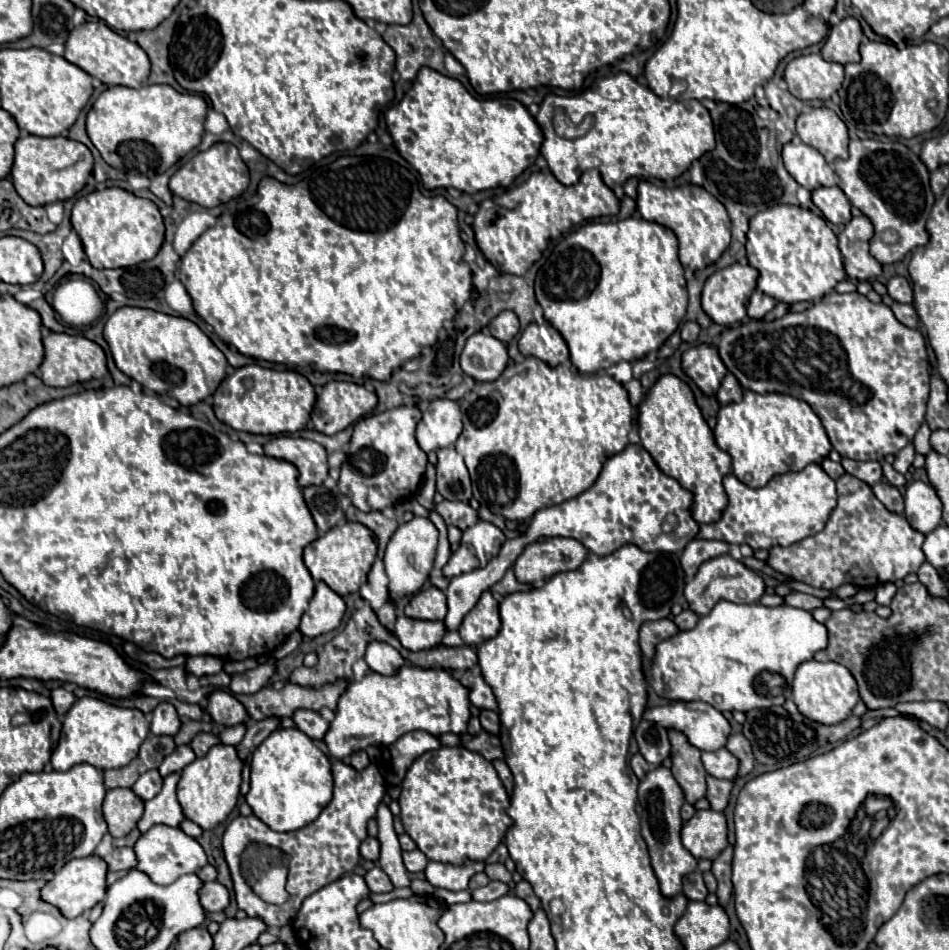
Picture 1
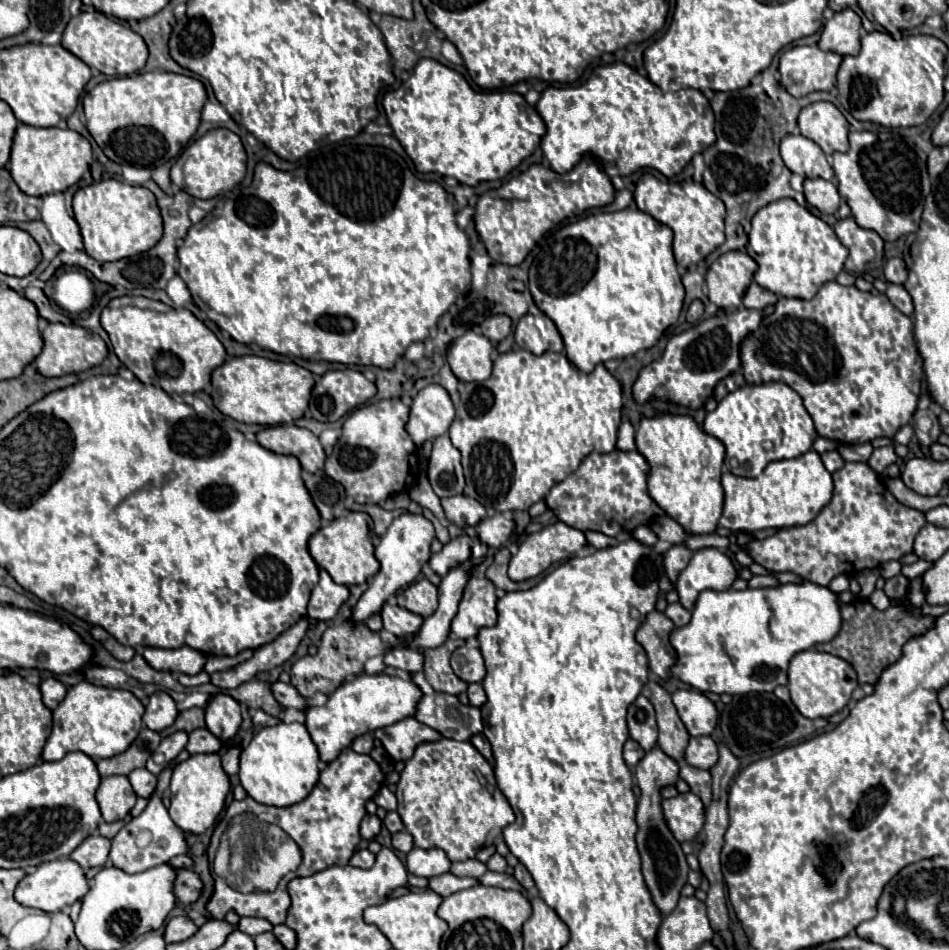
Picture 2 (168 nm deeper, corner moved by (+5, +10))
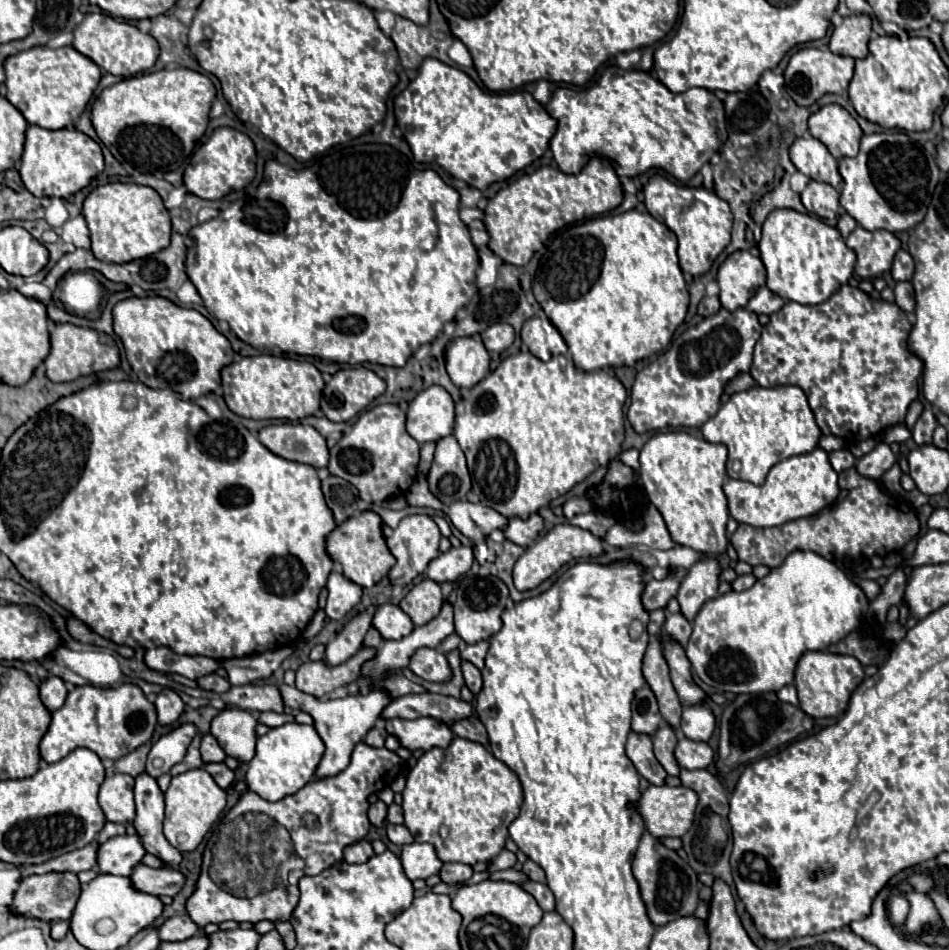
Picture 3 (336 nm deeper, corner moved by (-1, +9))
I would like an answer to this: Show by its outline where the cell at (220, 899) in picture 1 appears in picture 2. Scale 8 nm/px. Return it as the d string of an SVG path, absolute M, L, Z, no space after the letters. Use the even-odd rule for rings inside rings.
M178 870L176 872L172 892L178 902L182 902L182 904L194 902L200 896L200 890L202 890L202 882L192 870Z

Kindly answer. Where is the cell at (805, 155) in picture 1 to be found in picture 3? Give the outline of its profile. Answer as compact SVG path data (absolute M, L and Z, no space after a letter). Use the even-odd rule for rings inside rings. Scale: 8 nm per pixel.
M800 137L790 145L790 161L794 167L814 181L824 181L834 189L840 189L842 177L838 173L838 161L830 155L826 145L814 137Z

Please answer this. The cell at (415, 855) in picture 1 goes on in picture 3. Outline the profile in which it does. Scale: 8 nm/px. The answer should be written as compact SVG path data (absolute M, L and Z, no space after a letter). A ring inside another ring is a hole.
M388 825L388 839L396 845L410 845L414 843L414 837L404 825Z

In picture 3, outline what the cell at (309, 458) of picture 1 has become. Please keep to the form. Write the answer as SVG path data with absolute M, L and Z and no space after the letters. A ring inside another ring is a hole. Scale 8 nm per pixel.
M278 423L260 429L258 439L272 453L312 465L316 469L328 465L328 447L326 439L312 427L302 423Z

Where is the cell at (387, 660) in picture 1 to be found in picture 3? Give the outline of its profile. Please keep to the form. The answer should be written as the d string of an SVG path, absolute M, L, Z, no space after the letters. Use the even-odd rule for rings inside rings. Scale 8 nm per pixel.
M418 649L410 657L410 671L426 681L448 681L450 679L450 667L446 661L446 655L436 649Z

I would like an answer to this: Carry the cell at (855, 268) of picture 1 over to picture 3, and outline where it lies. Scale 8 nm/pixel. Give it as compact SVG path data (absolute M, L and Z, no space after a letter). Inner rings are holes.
M860 225L848 235L846 245L856 253L856 275L872 279L890 269L900 241L890 231L866 231Z

